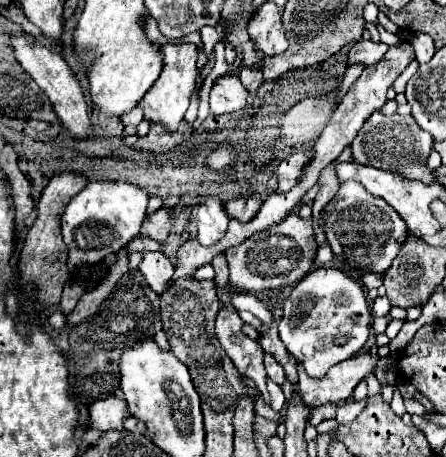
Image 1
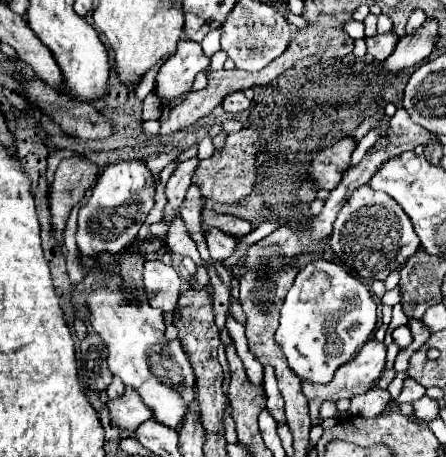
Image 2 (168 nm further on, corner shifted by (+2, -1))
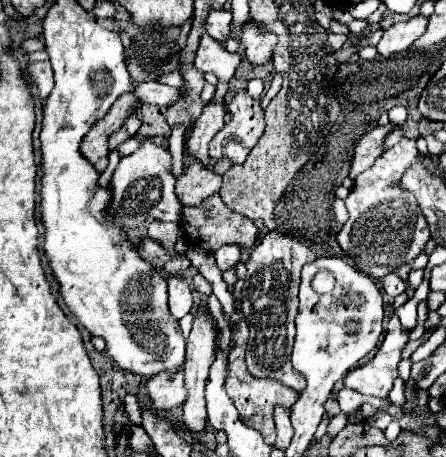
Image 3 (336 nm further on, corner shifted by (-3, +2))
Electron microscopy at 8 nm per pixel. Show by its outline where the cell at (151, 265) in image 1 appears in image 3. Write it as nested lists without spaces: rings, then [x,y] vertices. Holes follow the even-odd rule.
[[[169,276],[167,284],[169,284],[169,310],[177,320],[181,320],[185,314],[191,312],[193,304],[189,284],[177,276]]]

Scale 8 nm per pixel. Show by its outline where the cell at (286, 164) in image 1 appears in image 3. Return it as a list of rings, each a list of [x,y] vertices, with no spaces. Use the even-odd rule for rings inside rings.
[[[391,124],[387,126],[377,126],[369,132],[365,132],[357,144],[355,144],[355,152],[351,158],[351,170],[349,170],[349,178],[355,180],[363,170],[371,168],[373,162],[377,160],[377,156],[383,152],[383,136],[387,134],[387,128],[393,128]]]

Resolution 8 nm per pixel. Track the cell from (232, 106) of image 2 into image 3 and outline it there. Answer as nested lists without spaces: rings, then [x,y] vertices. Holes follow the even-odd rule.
[[[241,90],[229,102],[229,112],[233,118],[211,140],[209,154],[213,158],[229,158],[231,164],[243,164],[249,150],[263,134],[263,110],[259,100]]]

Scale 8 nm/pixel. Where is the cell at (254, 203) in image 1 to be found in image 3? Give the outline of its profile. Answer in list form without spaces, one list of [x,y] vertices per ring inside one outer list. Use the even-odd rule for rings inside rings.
[[[211,196],[207,198],[199,208],[183,208],[183,218],[181,218],[181,226],[185,232],[185,238],[193,244],[193,246],[201,246],[207,252],[215,252],[217,248],[221,248],[223,244],[237,244],[243,248],[253,248],[253,242],[259,234],[259,228],[253,224],[253,220],[249,220],[243,214],[237,214],[233,210],[229,210],[219,196]]]

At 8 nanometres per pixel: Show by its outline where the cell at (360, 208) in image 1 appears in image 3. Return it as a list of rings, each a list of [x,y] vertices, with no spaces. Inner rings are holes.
[[[403,138],[393,148],[385,150],[367,172],[361,172],[355,178],[351,192],[345,198],[349,220],[339,230],[337,242],[341,250],[353,260],[353,264],[373,280],[395,272],[403,264],[411,264],[423,252],[429,240],[429,228],[423,220],[423,214],[419,212],[415,196],[411,196],[411,192],[403,192],[397,186],[399,176],[405,172],[405,168],[409,168],[415,156],[415,140]]]

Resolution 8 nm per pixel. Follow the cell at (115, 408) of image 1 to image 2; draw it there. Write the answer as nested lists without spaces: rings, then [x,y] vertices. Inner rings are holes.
[[[124,387],[122,397],[118,397],[116,401],[108,401],[108,409],[112,415],[112,423],[130,431],[138,429],[140,423],[152,417],[150,407],[142,403],[142,397],[132,387]]]

